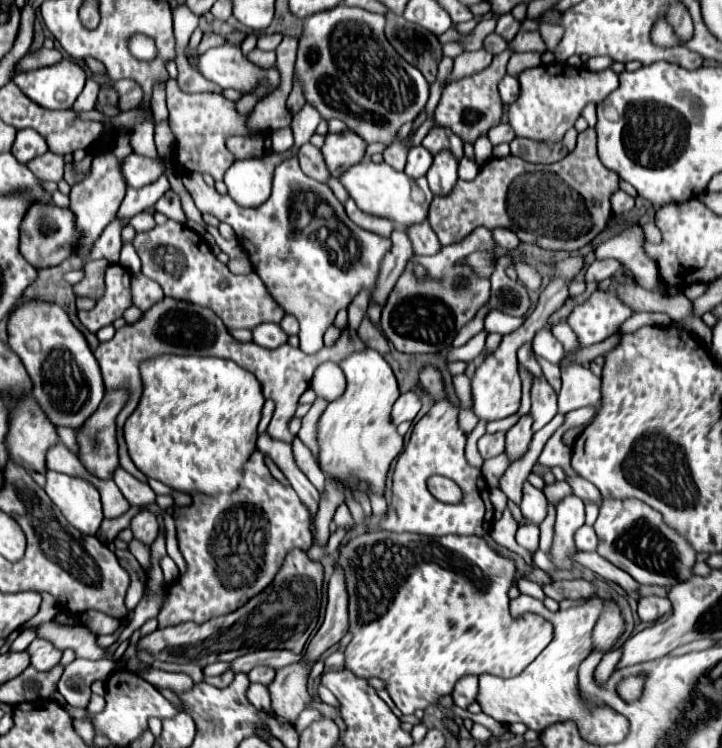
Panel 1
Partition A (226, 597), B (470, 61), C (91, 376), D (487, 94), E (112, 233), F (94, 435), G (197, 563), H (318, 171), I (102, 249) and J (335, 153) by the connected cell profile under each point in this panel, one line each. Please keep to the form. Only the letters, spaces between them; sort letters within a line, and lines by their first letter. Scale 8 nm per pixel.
A G
B
C
D
E I
F
H
J

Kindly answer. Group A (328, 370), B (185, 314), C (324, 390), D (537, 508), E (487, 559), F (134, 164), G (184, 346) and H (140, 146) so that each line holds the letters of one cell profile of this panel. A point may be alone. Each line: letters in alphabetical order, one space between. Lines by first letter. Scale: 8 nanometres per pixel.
A C
B G
D
E
F
H

